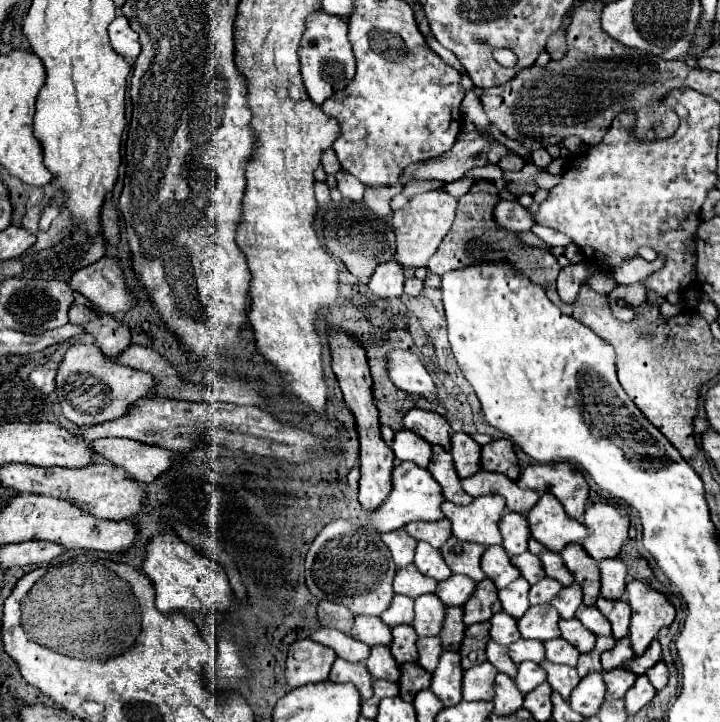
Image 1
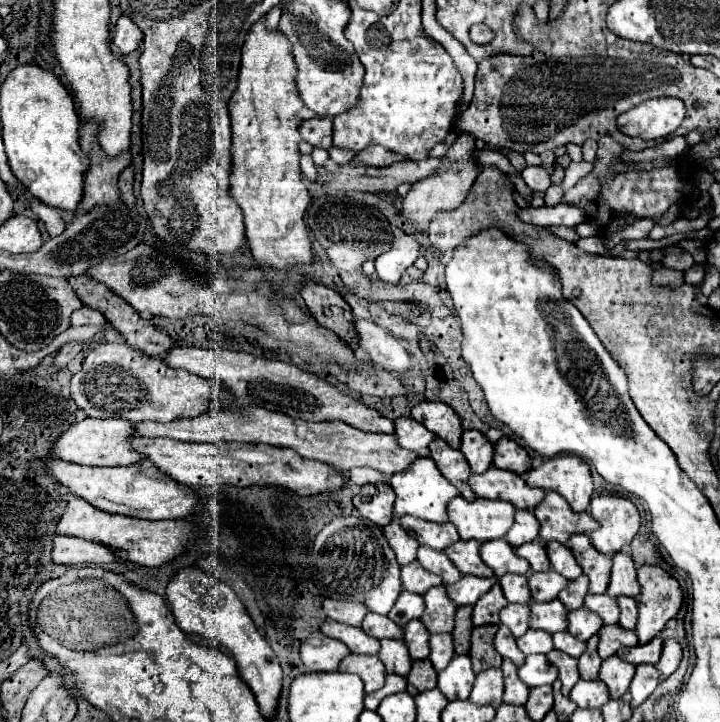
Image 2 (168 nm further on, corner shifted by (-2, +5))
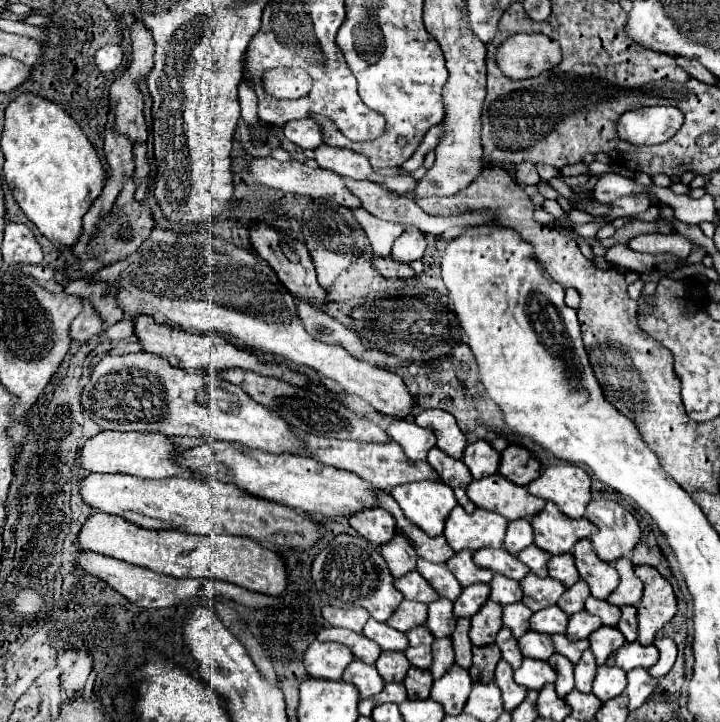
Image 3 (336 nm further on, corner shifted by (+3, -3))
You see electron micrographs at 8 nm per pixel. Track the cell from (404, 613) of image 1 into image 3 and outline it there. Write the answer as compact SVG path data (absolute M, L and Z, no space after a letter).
M405 599L401 603L401 607L389 617L387 625L401 631L401 633L407 633L413 627L425 625L425 621L427 621L427 605L419 603L419 601Z

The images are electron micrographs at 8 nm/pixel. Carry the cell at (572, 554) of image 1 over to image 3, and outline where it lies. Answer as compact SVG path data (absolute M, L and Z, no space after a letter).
M581 539L579 543L575 543L573 557L581 579L591 587L591 595L597 599L607 599L607 595L611 595L619 583L617 571L597 557L589 539Z

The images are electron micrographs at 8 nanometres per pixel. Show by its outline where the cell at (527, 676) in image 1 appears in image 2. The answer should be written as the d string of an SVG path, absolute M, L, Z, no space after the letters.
M530 655L526 657L526 663L518 669L518 675L528 687L540 687L554 683L558 671L546 661L544 655Z

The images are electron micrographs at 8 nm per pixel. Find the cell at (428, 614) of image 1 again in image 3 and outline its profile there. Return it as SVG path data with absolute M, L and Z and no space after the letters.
M437 599L429 603L427 627L435 637L451 637L455 623L457 621L453 617L453 603L449 599Z

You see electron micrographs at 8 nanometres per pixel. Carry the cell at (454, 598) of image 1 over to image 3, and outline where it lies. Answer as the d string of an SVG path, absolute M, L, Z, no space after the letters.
M475 583L463 589L459 599L455 601L455 617L473 617L489 599L491 587L487 583Z

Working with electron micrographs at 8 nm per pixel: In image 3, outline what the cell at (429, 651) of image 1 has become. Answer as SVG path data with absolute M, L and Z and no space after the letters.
M449 637L435 639L433 643L433 665L431 665L431 675L433 679L441 679L449 667L455 665L455 655L453 655L453 645Z

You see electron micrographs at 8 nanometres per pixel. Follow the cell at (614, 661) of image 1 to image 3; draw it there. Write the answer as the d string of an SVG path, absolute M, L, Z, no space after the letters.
M603 625L589 635L589 643L591 643L591 651L597 659L597 665L603 665L613 651L617 651L619 647L625 645L625 637L621 635L621 631L617 627Z

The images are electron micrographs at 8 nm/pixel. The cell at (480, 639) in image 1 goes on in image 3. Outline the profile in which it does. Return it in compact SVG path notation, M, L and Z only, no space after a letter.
M497 645L473 647L473 665L469 669L473 683L491 683L499 659L501 659L501 651Z

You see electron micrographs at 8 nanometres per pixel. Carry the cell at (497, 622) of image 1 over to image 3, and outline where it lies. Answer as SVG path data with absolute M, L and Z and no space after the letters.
M513 603L503 607L503 623L513 631L515 639L519 639L523 633L529 631L529 619L533 611L525 607L523 603Z

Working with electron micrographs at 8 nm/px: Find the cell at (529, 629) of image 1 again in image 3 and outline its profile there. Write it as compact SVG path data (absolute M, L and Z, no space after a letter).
M551 605L551 607L545 607L537 613L533 613L531 629L539 631L539 633L549 633L549 635L565 633L567 619L569 619L569 615L565 615L565 611L561 611L557 605Z

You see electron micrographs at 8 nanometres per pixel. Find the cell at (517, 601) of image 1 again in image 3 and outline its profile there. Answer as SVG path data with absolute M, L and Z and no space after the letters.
M495 573L493 581L491 581L491 601L499 603L499 605L511 605L511 603L519 603L521 601L521 587L517 581Z

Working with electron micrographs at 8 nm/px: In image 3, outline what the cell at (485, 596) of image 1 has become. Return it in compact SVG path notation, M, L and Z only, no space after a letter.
M491 599L481 607L477 615L471 617L471 643L477 647L495 643L497 631L503 627L503 607Z

